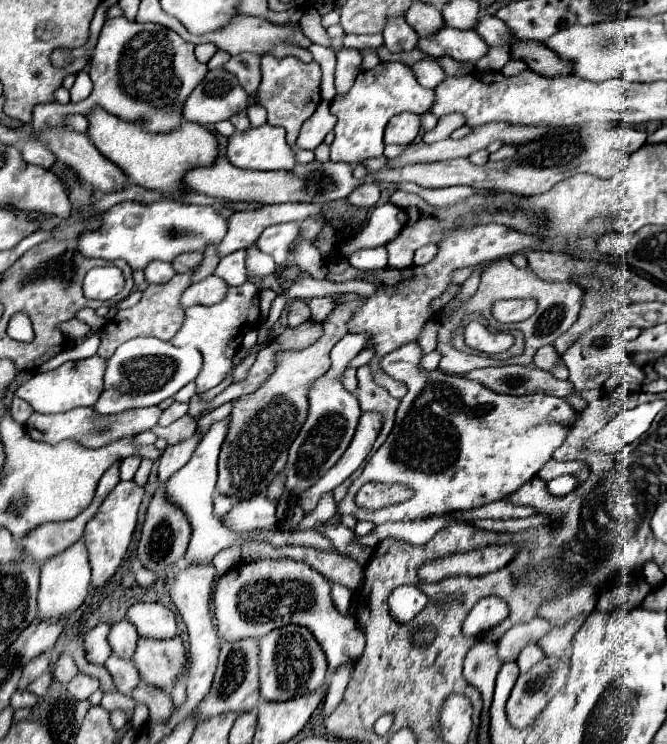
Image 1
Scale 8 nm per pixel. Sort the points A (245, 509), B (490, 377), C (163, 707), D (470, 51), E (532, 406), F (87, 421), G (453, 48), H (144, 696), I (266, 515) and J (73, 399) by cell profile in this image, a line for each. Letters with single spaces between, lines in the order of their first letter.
A I
B
C H
D G
E
F
J

